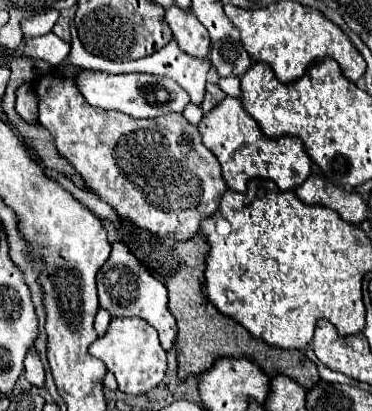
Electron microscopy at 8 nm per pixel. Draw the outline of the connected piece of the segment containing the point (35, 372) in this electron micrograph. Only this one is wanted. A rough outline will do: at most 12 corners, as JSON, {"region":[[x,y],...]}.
{"region":[[32,349],[26,355],[24,377],[30,385],[44,385],[44,367]]}

